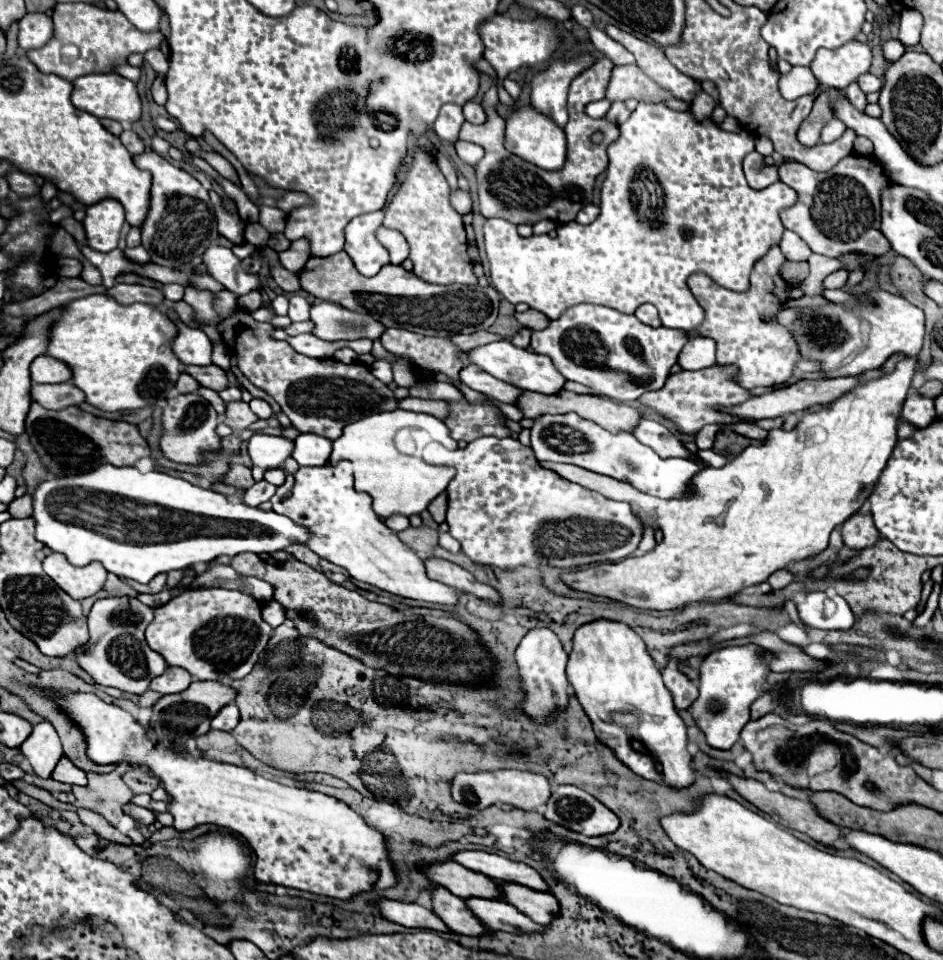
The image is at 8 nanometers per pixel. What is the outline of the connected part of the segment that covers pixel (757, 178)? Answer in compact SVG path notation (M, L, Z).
M756 151L744 157L744 173L752 189L766 189L778 181L778 167L762 167L762 155Z

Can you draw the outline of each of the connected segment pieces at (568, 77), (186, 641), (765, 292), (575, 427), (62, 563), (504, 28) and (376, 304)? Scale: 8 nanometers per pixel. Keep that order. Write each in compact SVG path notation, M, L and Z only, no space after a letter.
M580 55L570 61L558 59L546 71L536 73L530 81L532 105L544 115L552 117L560 127L564 127L568 121L568 111L566 111L568 87L572 79L584 73L584 69L590 67L594 61L596 59L592 55Z
M186 589L184 593L172 597L166 605L154 609L154 619L146 629L148 645L160 653L170 667L186 669L196 681L222 681L222 679L242 679L246 677L260 653L266 649L272 637L272 627L262 619L262 603L252 595L230 589Z
M772 245L772 249L760 261L756 261L750 273L750 287L744 293L728 291L716 285L704 273L692 273L688 277L688 287L704 309L704 321L692 333L716 341L716 365L734 365L738 369L734 381L744 389L774 387L786 383L792 377L794 365L802 359L788 327L760 319L762 315L774 315L780 311L780 301L772 293L772 279L766 271L780 271L782 261L784 255L780 253L780 247Z
M566 413L566 415L542 415L540 419L534 421L534 427L530 429L532 433L532 451L536 455L538 461L558 461L558 463L572 463L572 465L580 465L588 471L618 479L618 481L626 481L630 485L634 485L636 489L654 495L654 497L662 497L662 499L686 499L690 495L690 483L692 477L700 471L700 467L690 461L690 459L682 459L682 457L668 457L662 459L654 449L642 445L632 433L616 433L612 435L610 431L602 429L600 425L578 417L576 413Z
M50 553L44 561L42 567L46 575L60 587L64 589L72 599L86 599L96 595L106 581L106 569L98 563L90 563L86 567L74 567L68 563L68 559L60 553Z
M496 13L488 21L480 23L480 37L484 41L484 57L490 61L490 65L498 71L498 77L504 79L510 71L516 71L520 67L538 65L544 63L552 51L558 47L558 33L550 25L548 19L534 19L534 21L514 21L510 17L504 17Z
M346 251L330 257L310 257L304 271L300 271L302 289L318 299L338 303L352 311L370 313L386 327L402 327L420 335L458 335L488 329L498 317L500 295L488 285L432 285L420 281L414 273L400 265L386 265L374 277L356 273L354 263Z

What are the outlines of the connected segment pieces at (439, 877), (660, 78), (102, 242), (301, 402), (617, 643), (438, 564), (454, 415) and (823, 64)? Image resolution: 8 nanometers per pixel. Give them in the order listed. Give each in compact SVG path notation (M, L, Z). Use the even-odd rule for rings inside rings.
M448 861L448 863L436 863L424 869L426 875L446 887L452 895L460 897L460 899L468 899L468 897L480 897L480 899L502 899L500 893L500 885L476 871L470 871L466 867L462 867L460 863Z
M612 25L606 27L606 33L608 33L614 41L618 41L620 45L624 45L624 47L634 55L638 67L640 67L652 81L656 81L660 87L664 87L664 89L668 89L670 93L674 93L674 97L678 97L678 99L690 103L692 97L700 91L700 85L698 85L692 77L680 73L680 71L666 59L666 55L664 55L662 49L650 45L648 41L636 39L634 35L630 35L630 33L626 33L626 31L620 31L618 27L612 27Z
M104 199L98 205L86 209L82 221L88 247L100 253L108 253L118 247L120 229L124 225L124 209L114 199Z
M242 309L222 321L218 331L230 345L232 353L238 355L240 371L256 387L274 397L300 433L316 433L334 441L340 437L344 425L358 421L360 417L394 411L398 407L392 389L378 381L370 373L370 367L362 363L346 365L336 359L312 359L300 355L286 341L270 339L270 323L258 323Z
M604 619L582 625L574 635L566 673L584 713L592 721L596 739L608 745L622 765L638 777L668 787L684 789L694 783L686 725L644 641L628 625ZM614 713L632 713L634 723L618 725L614 723Z
M432 557L432 559L426 559L426 571L428 571L428 577L432 579L438 579L450 587L454 587L456 591L462 591L462 593L468 593L468 595L474 595L482 601L490 601L494 605L500 605L502 603L502 597L500 593L492 587L492 585L486 585L486 583L480 583L474 579L474 575L446 559L438 559L438 557Z
M466 397L460 401L448 401L448 415L444 417L450 435L456 441L472 443L480 437L510 437L510 429L504 425L506 415L490 399L470 403Z
M848 41L848 45L842 45L834 51L820 49L810 69L820 85L846 89L850 83L854 83L860 75L864 75L870 69L870 61L872 51L866 43Z

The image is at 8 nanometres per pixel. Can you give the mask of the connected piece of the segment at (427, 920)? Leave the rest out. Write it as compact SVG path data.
M382 899L380 911L388 921L394 921L410 929L430 929L430 931L450 933L450 929L444 925L444 921L440 921L440 917L436 917L436 913L420 907L418 903L398 903Z

